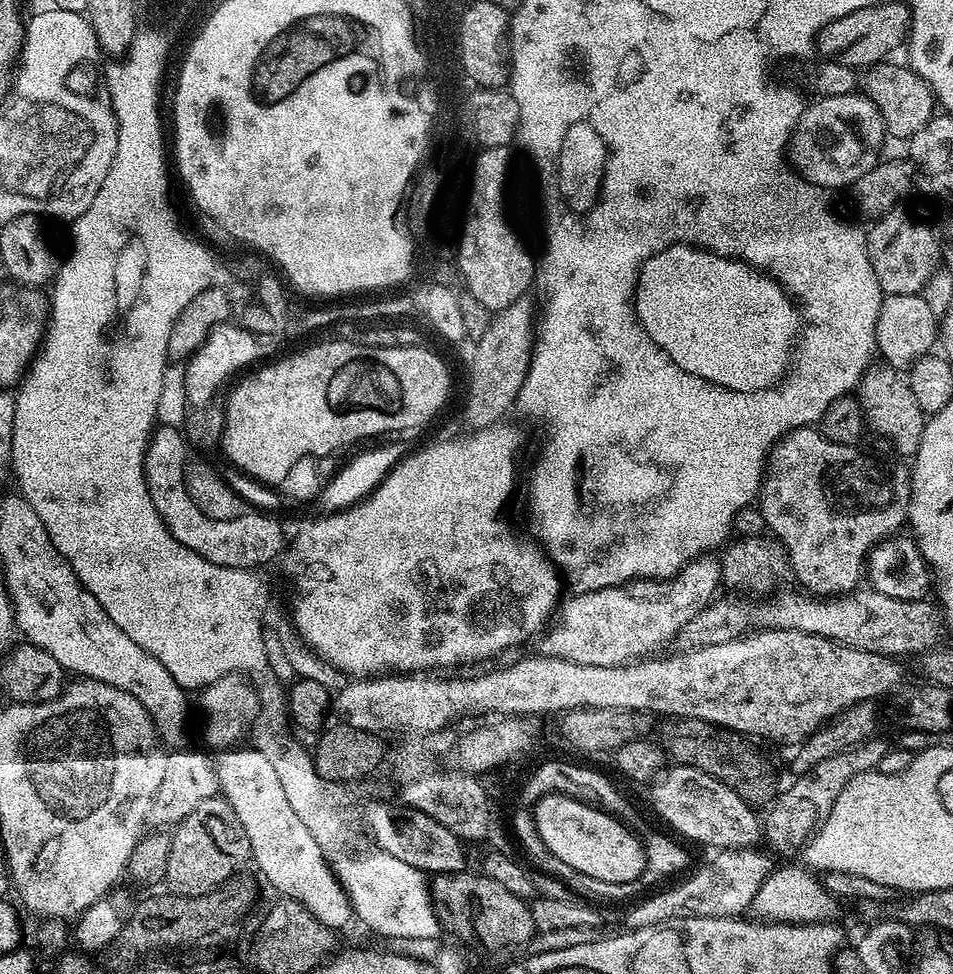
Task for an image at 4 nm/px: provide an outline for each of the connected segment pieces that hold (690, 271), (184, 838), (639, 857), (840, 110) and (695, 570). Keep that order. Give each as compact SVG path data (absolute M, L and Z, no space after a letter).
M685 244L683 248L663 248L656 255L656 260L644 268L644 280L640 280L640 316L644 316L644 324L648 324L648 332L684 364L684 368L692 368L692 372L701 372L701 375L708 376L708 379L719 380L721 384L732 385L733 388L748 389L753 392L764 392L768 388L779 385L785 379L786 371L789 369L790 361L794 356L794 345L802 331L802 313L794 303L788 291L777 280L773 280L767 272L762 272L752 265L738 260L734 264L725 260L718 260L714 257L714 252Z
M203 804L194 806L194 810L190 810L190 814L186 814L184 821L175 825L171 833L170 858L164 867L163 879L168 880L169 886L172 887L169 889L175 895L200 896L209 885L207 884L208 878L212 881L210 883L214 884L223 881L226 874L233 871L232 862L228 859L232 854L230 849L223 850L222 854L226 859L222 863L217 864L212 860L212 847L224 846L232 840L232 828L234 829L232 810L227 806L212 807Z
M544 795L534 805L536 829L544 845L566 866L599 880L604 886L639 881L644 868L644 845L627 823L609 813L563 795Z
M851 94L847 96L821 95L805 107L800 115L800 121L796 123L796 129L792 132L792 138L788 141L786 155L793 169L798 173L799 179L818 188L831 190L831 188L844 188L855 185L858 178L869 172L881 159L880 147L886 141L886 125L880 116L880 111L863 94Z
M705 554L691 560L671 580L631 580L629 584L576 594L571 597L573 600L565 599L558 612L560 625L557 626L556 633L549 640L539 641L539 651L545 656L573 660L582 666L618 666L651 657L655 648L662 647L667 640L675 641L676 635L686 626L686 622L690 622L712 603L717 595L716 587L721 587L722 584L721 561L717 557L715 560L714 557L715 555Z

